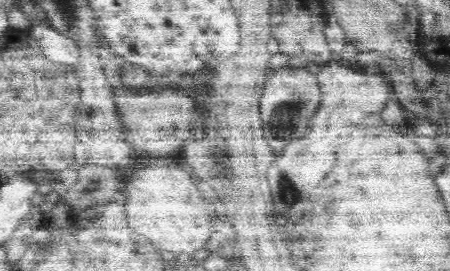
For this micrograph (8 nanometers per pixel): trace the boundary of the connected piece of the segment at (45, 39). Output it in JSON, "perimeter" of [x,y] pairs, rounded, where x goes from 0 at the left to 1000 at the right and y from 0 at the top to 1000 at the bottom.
{"perimeter":[[[84,81],[62,111],[62,122],[84,151],[102,210],[118,225],[162,244],[176,229],[178,173],[160,137]]]}

